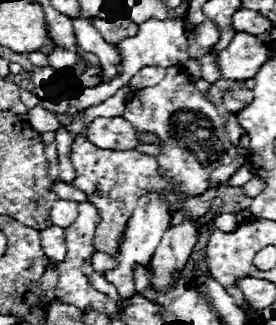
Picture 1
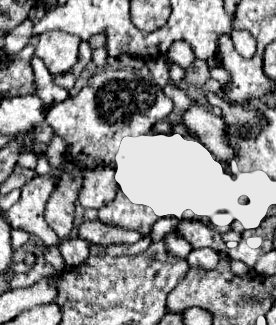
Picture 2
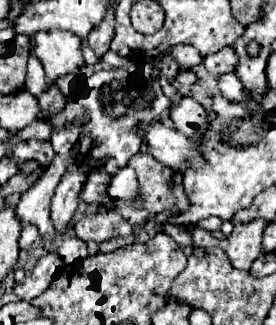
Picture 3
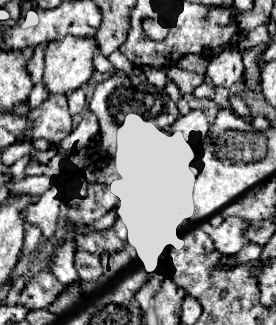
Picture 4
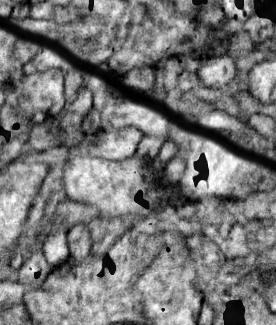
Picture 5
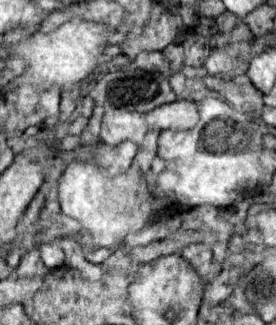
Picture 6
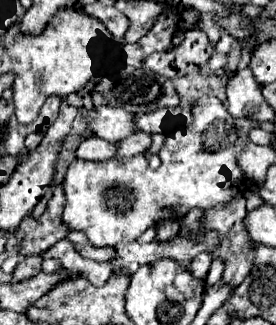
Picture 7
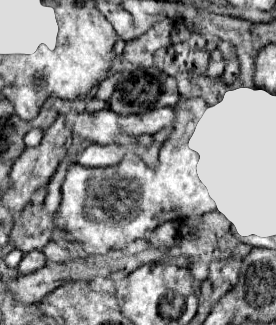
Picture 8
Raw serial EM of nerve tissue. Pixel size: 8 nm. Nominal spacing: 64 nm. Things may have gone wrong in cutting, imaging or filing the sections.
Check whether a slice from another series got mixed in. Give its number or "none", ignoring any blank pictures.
none

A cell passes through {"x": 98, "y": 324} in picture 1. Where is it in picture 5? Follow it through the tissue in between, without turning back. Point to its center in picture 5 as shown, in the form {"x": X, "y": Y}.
{"x": 261, "y": 236}

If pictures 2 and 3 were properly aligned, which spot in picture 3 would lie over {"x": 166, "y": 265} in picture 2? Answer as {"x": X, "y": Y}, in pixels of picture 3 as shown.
{"x": 167, "y": 263}

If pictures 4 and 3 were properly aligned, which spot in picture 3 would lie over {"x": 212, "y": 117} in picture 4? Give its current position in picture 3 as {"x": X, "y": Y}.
{"x": 207, "y": 104}

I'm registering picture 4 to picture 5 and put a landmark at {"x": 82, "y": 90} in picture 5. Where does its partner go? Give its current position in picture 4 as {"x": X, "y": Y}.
{"x": 88, "y": 114}

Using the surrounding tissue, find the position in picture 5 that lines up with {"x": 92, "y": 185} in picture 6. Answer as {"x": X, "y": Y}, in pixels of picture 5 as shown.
{"x": 96, "y": 167}

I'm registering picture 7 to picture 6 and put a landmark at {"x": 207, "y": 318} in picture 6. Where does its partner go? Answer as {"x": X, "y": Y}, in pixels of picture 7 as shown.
{"x": 208, "y": 321}

